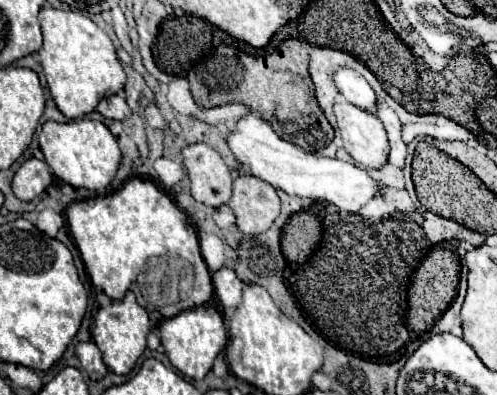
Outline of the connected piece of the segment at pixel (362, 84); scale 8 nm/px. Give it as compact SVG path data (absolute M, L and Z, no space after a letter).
M341 66L333 72L333 82L337 86L337 90L355 106L375 112L375 92L373 88L367 84L367 80L355 72L353 68Z

